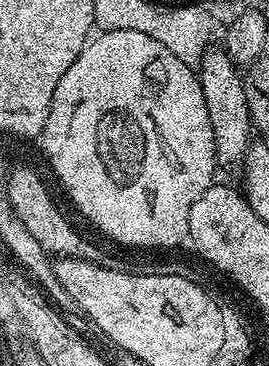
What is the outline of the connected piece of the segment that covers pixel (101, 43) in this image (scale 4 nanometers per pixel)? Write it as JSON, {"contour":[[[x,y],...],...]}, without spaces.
{"contour":[[[107,30],[98,32],[86,41],[75,63],[71,63],[63,79],[59,79],[59,87],[55,87],[55,95],[51,99],[47,123],[41,132],[39,144],[45,148],[45,157],[49,160],[58,183],[65,188],[65,193],[73,200],[74,207],[86,217],[86,222],[90,226],[101,225],[106,235],[113,233],[113,237],[121,237],[121,241],[137,241],[137,245],[142,245],[146,251],[169,249],[188,238],[191,207],[195,199],[199,199],[199,195],[203,195],[203,191],[207,191],[214,184],[213,173],[218,172],[217,144],[211,131],[211,115],[207,111],[207,99],[203,99],[203,87],[195,69],[177,59],[162,43],[157,43],[150,35],[143,35],[138,31]]]}

